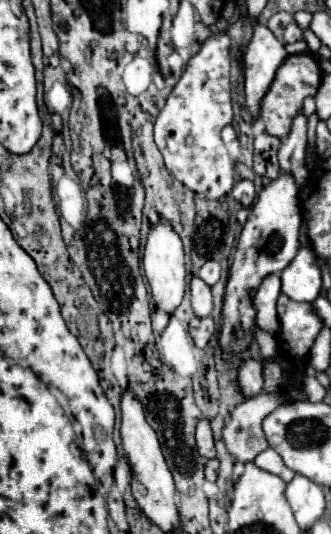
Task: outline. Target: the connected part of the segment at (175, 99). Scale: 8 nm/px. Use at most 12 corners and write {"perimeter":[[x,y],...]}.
{"perimeter":[[211,34],[167,98],[155,144],[217,200],[235,180],[231,38]]}

